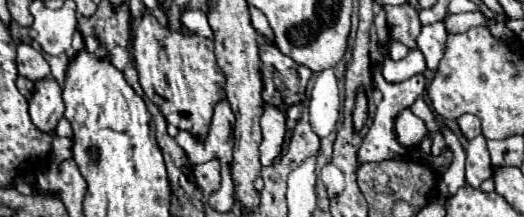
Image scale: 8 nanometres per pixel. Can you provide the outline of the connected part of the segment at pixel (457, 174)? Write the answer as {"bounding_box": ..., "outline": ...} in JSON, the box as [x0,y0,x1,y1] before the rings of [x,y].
{"bounding_box":[438,126,466,198],"outline":[[[444,126],[442,132],[444,132],[444,138],[446,138],[446,144],[448,144],[448,146],[452,148],[452,152],[454,152],[454,162],[452,162],[452,166],[448,168],[448,172],[444,172],[444,174],[440,176],[440,180],[438,180],[438,190],[440,190],[440,194],[442,194],[444,198],[450,198],[450,196],[454,196],[454,192],[458,192],[458,190],[466,184],[466,178],[464,178],[466,152],[464,152],[464,148],[460,146],[460,142],[458,142],[458,138],[454,136],[452,130],[448,130],[448,128]]]}

